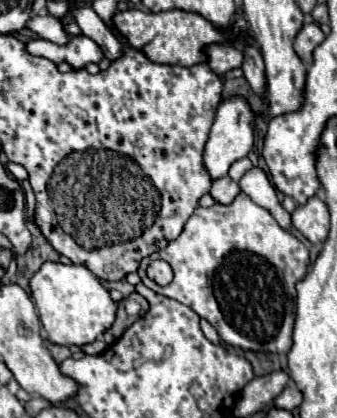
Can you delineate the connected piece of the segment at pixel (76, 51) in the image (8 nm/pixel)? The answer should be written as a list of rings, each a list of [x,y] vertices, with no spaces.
[[[76,35],[68,45],[56,45],[46,39],[32,39],[26,43],[26,49],[32,55],[46,57],[54,63],[70,63],[74,69],[82,69],[88,63],[100,63],[104,57],[100,47],[86,35]]]

